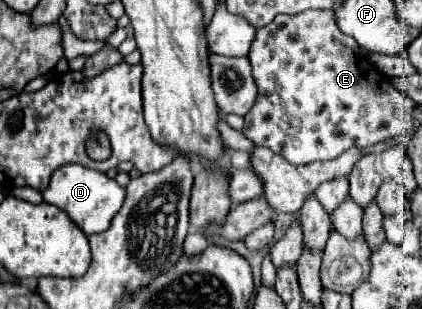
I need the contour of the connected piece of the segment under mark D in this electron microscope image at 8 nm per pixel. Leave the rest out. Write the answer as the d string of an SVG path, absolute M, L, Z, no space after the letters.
M63 164L51 174L51 182L43 192L43 200L69 214L69 218L85 232L97 234L109 228L113 216L121 208L125 190L107 174L83 168L81 164Z

